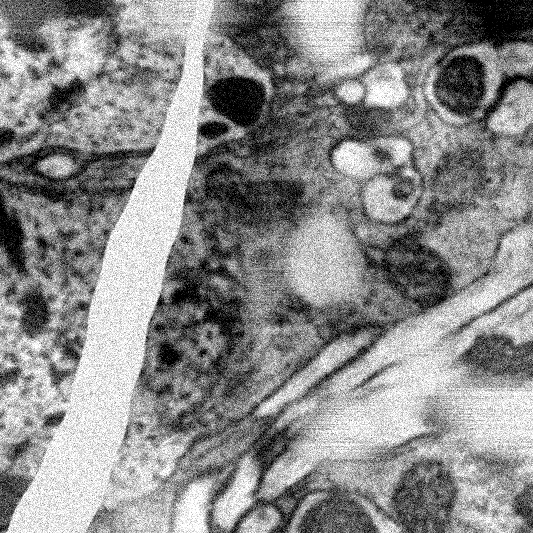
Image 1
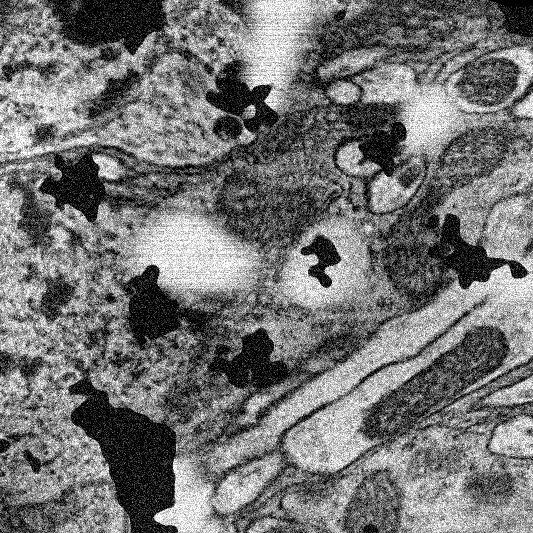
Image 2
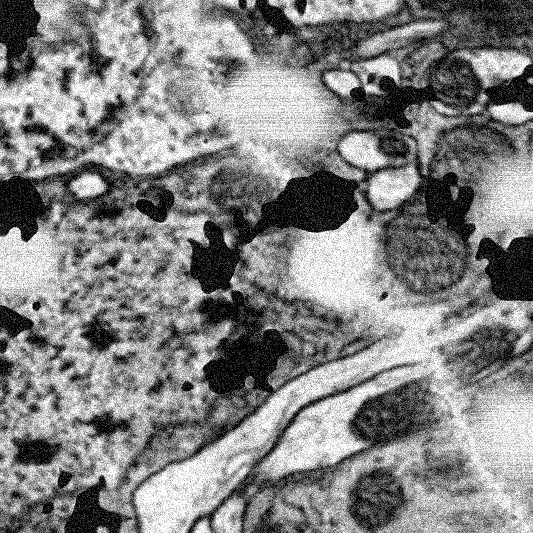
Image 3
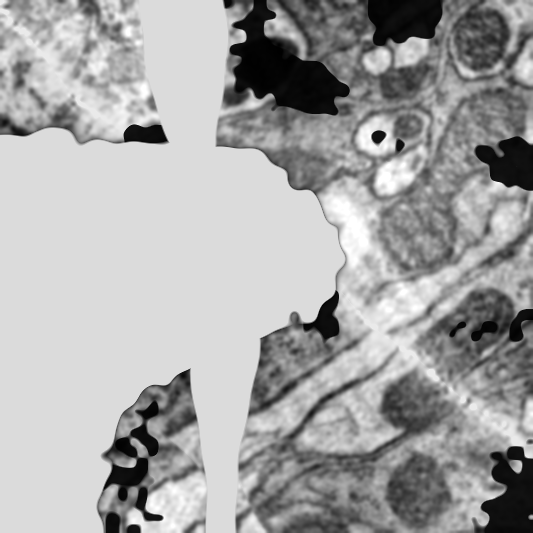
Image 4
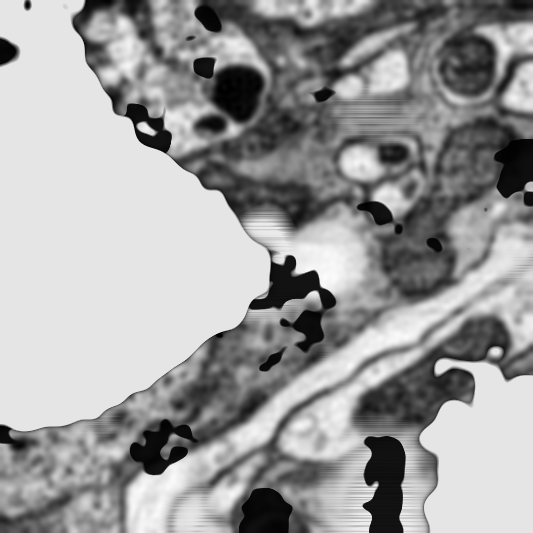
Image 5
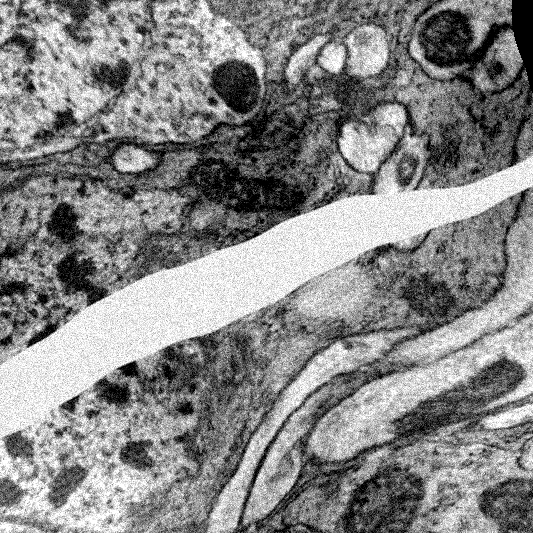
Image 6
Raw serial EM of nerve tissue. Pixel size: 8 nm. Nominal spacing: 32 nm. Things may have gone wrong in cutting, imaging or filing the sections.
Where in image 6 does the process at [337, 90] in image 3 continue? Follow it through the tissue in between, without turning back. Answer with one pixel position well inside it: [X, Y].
[333, 58]

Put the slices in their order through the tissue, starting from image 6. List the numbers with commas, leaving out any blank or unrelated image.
6, 1, 2, 5, 4, 3

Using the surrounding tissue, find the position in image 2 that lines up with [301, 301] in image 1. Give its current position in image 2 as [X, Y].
[293, 302]

